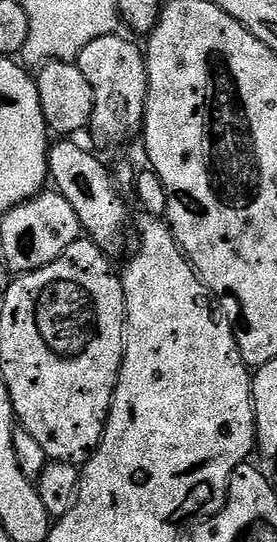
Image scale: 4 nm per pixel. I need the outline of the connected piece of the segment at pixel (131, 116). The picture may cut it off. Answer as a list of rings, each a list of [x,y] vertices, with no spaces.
[[[122,33],[106,34],[89,44],[79,54],[77,64],[81,72],[85,72],[85,80],[93,88],[93,116],[91,117],[90,133],[95,133],[99,142],[107,146],[115,146],[126,138],[131,138],[140,133],[143,128],[143,113],[147,107],[147,60],[142,49],[139,50],[130,42],[130,37],[122,38]]]

